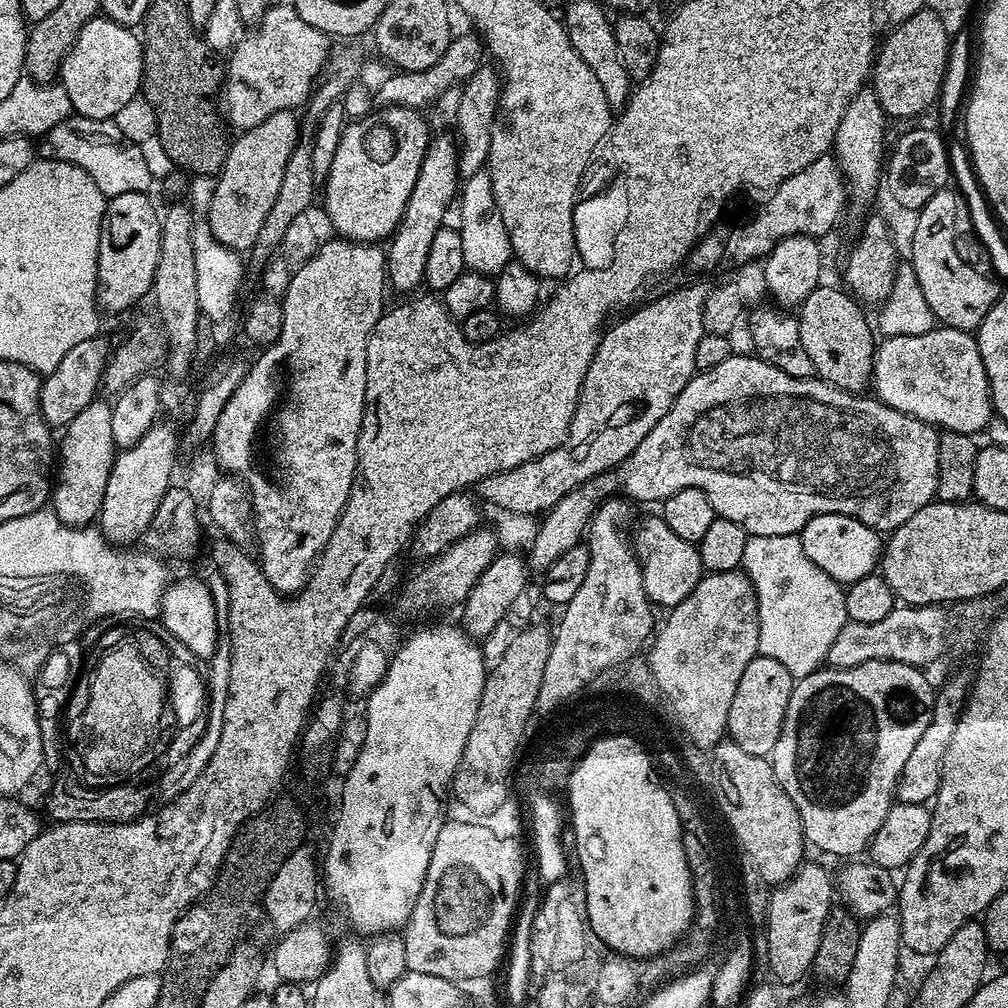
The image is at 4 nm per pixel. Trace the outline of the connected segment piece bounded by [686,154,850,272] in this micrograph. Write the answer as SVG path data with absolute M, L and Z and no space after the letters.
M822 154L806 166L806 170L798 170L786 182L777 188L771 189L768 201L756 212L756 217L749 224L736 228L724 244L716 234L708 234L692 249L687 257L687 267L697 268L700 272L712 272L720 264L724 252L733 260L733 265L739 266L748 261L759 261L782 242L782 238L791 236L815 236L824 238L824 235L840 220L844 210L844 203L849 203L850 197L844 182L844 175L840 172L840 164L835 155Z

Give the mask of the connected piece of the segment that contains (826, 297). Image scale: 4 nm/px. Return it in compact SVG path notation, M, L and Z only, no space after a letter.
M828 282L821 283L800 303L800 336L819 379L843 392L860 394L871 385L872 358L876 355L878 340L872 337L872 328L864 317L865 309L843 287L840 288L831 288Z

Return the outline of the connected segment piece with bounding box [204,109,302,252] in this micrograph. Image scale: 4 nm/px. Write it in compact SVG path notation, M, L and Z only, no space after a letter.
M291 109L278 111L258 126L239 133L229 145L226 162L217 175L214 196L206 206L204 219L212 236L230 249L246 252L253 247L266 215L270 214L278 198L286 163L300 142L302 126L295 116Z

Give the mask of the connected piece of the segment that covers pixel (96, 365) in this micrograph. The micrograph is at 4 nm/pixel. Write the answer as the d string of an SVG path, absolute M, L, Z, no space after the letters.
M104 334L85 336L82 342L78 342L71 350L66 350L58 366L54 366L43 377L40 385L40 409L49 428L67 428L70 422L74 422L74 418L78 418L78 414L82 414L82 410L86 410L86 406L90 406L92 400L97 399L102 388L104 365L112 355L112 349L113 345L108 344Z

